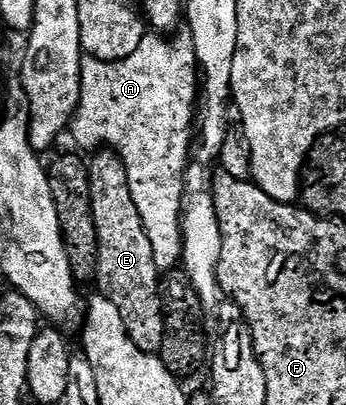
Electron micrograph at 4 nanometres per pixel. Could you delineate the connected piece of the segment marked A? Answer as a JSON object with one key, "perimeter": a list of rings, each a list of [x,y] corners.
{"perimeter":[[[178,30],[169,38],[146,33],[139,49],[135,49],[131,57],[120,59],[117,63],[104,63],[102,59],[91,58],[82,62],[81,99],[71,120],[73,139],[81,147],[97,149],[104,145],[116,151],[121,158],[123,169],[127,171],[131,201],[135,201],[135,209],[139,209],[147,241],[151,241],[151,253],[155,253],[155,265],[161,273],[174,270],[182,262],[181,208],[187,189],[185,162],[188,164],[191,159],[191,140],[195,135],[195,108],[198,103],[199,72],[193,39],[188,30]]]}

